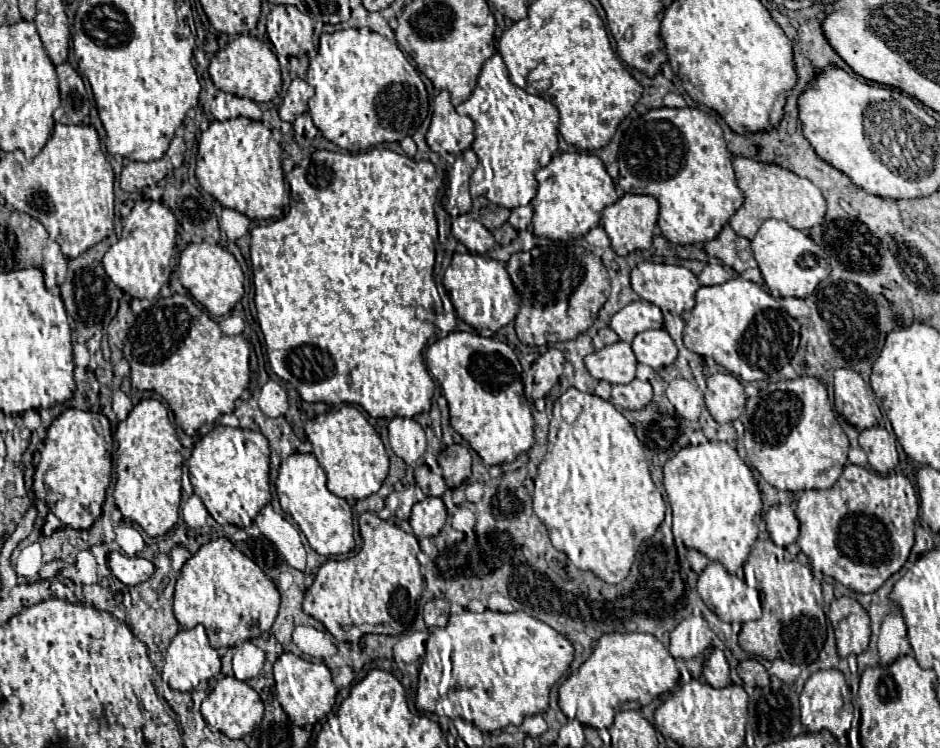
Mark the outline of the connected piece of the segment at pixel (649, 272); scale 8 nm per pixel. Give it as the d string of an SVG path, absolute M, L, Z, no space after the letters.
M642 262L632 270L632 288L638 292L640 298L656 304L660 310L668 310L672 314L690 312L696 304L696 290L700 288L698 276L676 264L656 264L656 262Z

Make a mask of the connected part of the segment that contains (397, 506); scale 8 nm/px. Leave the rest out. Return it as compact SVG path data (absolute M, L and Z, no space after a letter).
M417 485L405 486L404 490L400 490L400 492L394 490L394 492L386 498L386 508L392 512L394 518L408 520L412 506L414 506L416 502L422 501L425 497Z

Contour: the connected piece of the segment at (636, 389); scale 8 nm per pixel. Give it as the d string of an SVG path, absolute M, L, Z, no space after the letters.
M634 378L630 384L614 384L612 386L612 398L610 402L616 408L626 410L640 410L652 400L652 386L648 382L642 382Z

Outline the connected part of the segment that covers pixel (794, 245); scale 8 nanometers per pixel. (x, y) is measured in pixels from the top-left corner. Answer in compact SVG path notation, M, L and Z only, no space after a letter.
M766 220L752 240L752 252L764 276L764 282L774 298L806 298L814 292L818 282L830 274L830 266L824 258L824 250L804 232L792 228L782 220Z

